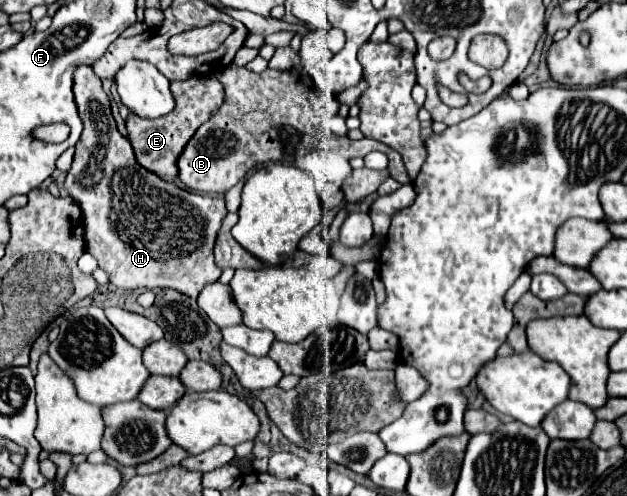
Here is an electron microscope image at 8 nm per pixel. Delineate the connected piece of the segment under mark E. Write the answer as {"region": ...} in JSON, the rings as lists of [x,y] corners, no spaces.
{"region":[[[201,75],[191,77],[187,81],[175,81],[171,83],[171,89],[177,89],[177,105],[173,113],[167,113],[159,119],[137,117],[135,113],[129,113],[127,117],[127,137],[133,145],[137,163],[147,171],[157,173],[165,181],[173,181],[177,177],[177,157],[181,157],[185,145],[189,143],[197,127],[203,125],[209,117],[213,117],[225,101],[223,85],[217,81],[215,75]]]}

